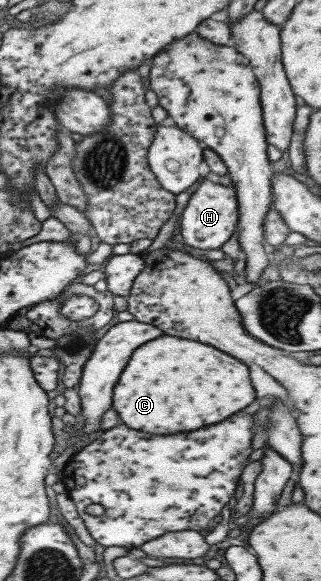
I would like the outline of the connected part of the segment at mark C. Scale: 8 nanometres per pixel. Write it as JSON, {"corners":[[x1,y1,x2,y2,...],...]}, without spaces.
{"corners":[[160,336,134,350,114,386,112,408,134,430,172,434,216,424,250,406,254,394,246,364,202,342]]}

